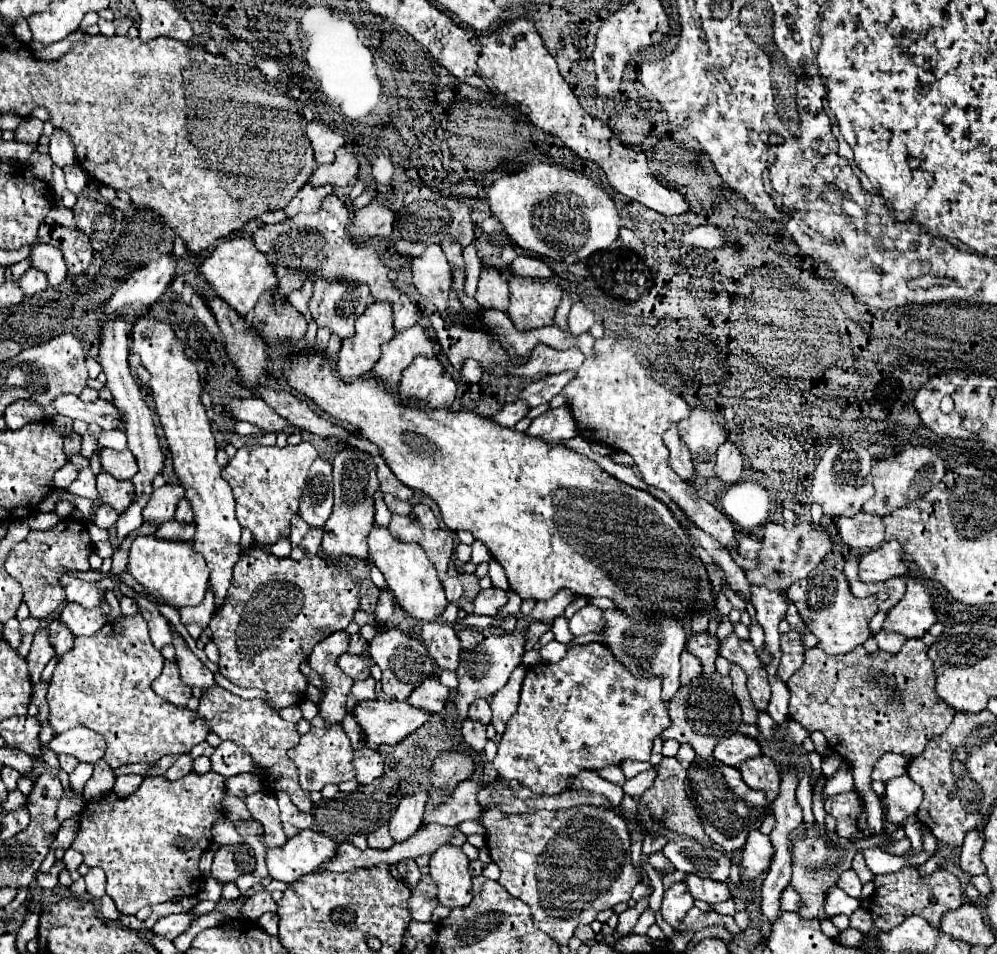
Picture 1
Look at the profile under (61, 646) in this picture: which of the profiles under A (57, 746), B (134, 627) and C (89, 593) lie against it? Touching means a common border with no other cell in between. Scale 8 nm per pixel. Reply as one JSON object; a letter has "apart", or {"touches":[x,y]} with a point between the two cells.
{"A":"apart","B":{"touches":[70,649]},"C":"apart"}

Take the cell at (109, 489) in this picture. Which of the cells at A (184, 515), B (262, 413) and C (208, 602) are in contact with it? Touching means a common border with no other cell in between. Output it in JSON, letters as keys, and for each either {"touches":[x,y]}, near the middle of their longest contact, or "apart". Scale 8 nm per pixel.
{"A":"apart","B":"apart","C":"apart"}

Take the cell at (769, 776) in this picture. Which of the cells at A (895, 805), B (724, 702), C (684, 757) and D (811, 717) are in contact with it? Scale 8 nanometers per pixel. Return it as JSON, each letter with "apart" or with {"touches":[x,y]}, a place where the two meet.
{"A":"apart","B":"apart","C":"apart","D":"apart"}

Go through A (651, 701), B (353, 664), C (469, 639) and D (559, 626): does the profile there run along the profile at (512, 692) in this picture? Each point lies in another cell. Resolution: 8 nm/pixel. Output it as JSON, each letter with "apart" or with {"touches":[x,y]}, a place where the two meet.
{"A":{"touches":[517,703]},"B":"apart","C":"apart","D":"apart"}

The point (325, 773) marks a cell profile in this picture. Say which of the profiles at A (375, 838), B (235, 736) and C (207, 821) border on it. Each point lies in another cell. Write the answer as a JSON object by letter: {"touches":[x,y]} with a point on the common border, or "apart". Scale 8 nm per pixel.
{"A":"apart","B":{"touches":[295,766]},"C":"apart"}

